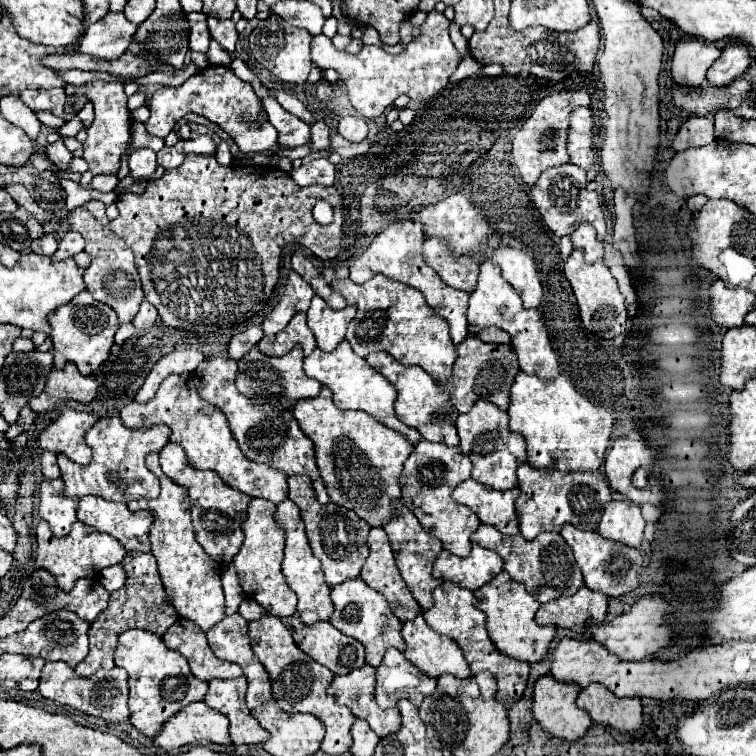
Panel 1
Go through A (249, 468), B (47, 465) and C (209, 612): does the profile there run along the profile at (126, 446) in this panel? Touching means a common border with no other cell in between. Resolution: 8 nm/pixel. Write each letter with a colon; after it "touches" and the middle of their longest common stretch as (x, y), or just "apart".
A: touches (146, 428)
B: touches (58, 465)
C: touches (154, 475)

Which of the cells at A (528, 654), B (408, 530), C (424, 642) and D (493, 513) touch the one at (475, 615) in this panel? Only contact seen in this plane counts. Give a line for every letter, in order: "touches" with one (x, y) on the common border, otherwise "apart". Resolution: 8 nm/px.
A: touches (490, 637)
B: touches (432, 598)
C: touches (448, 637)
D: apart

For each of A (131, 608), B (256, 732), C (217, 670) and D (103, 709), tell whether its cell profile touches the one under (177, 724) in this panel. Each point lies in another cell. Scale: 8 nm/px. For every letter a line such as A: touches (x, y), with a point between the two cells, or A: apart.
A: apart
B: touches (222, 715)
C: apart
D: apart

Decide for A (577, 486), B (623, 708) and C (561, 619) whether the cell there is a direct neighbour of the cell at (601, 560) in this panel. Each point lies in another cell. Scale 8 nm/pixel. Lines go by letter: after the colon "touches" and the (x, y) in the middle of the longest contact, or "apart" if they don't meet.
A: touches (576, 527)
B: apart
C: touches (596, 590)

